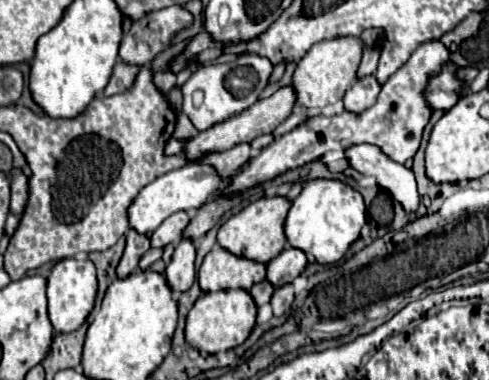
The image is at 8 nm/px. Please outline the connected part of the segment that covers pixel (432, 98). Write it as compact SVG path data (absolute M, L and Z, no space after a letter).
M447 60L441 66L441 72L429 76L429 84L425 88L425 104L429 104L431 110L449 110L463 96L465 82L457 76L457 70L459 66Z

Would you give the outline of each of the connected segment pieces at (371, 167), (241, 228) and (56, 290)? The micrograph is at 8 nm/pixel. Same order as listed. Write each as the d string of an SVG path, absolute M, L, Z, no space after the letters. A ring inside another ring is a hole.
M359 144L345 150L349 164L365 176L375 176L379 186L389 190L391 196L401 202L407 212L417 210L419 194L415 176L403 164L389 160L377 146L373 144Z
M265 196L255 200L253 204L249 204L247 208L243 208L239 214L231 216L217 234L217 242L237 254L237 256L245 256L257 262L267 264L269 260L273 260L285 246L285 216L291 208L291 200L287 196Z
M65 258L59 260L47 276L47 298L49 298L49 318L55 332L73 332L77 330L89 312L93 310L97 294L97 276L93 264L79 258Z

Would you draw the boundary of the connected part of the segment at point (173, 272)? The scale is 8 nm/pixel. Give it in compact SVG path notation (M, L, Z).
M183 238L173 252L173 258L165 270L167 282L173 290L189 290L195 280L195 244L191 238Z

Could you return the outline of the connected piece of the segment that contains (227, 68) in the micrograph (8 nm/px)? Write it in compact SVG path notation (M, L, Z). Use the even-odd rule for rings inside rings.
M239 54L233 62L201 67L199 63L191 62L176 74L176 85L183 90L183 108L181 108L181 112L189 116L189 120L195 124L197 130L207 130L213 124L223 122L223 120L231 118L233 114L239 114L241 110L255 104L261 90L267 86L271 70L273 70L273 64L267 58L257 56L257 54ZM192 74L193 76L191 76ZM195 90L205 92L205 100L203 100L201 106L193 106L191 96L193 96Z

